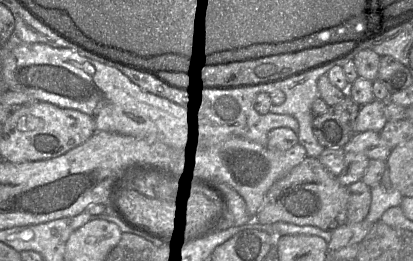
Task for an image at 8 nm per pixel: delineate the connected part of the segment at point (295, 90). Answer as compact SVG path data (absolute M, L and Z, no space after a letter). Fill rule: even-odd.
M324 65L275 82L275 91L286 95L283 104L271 106L270 111L277 115L289 115L299 124L298 139L308 157L320 157L323 147L318 143L312 128L315 117L312 105L320 98L318 81L325 76L332 65Z

